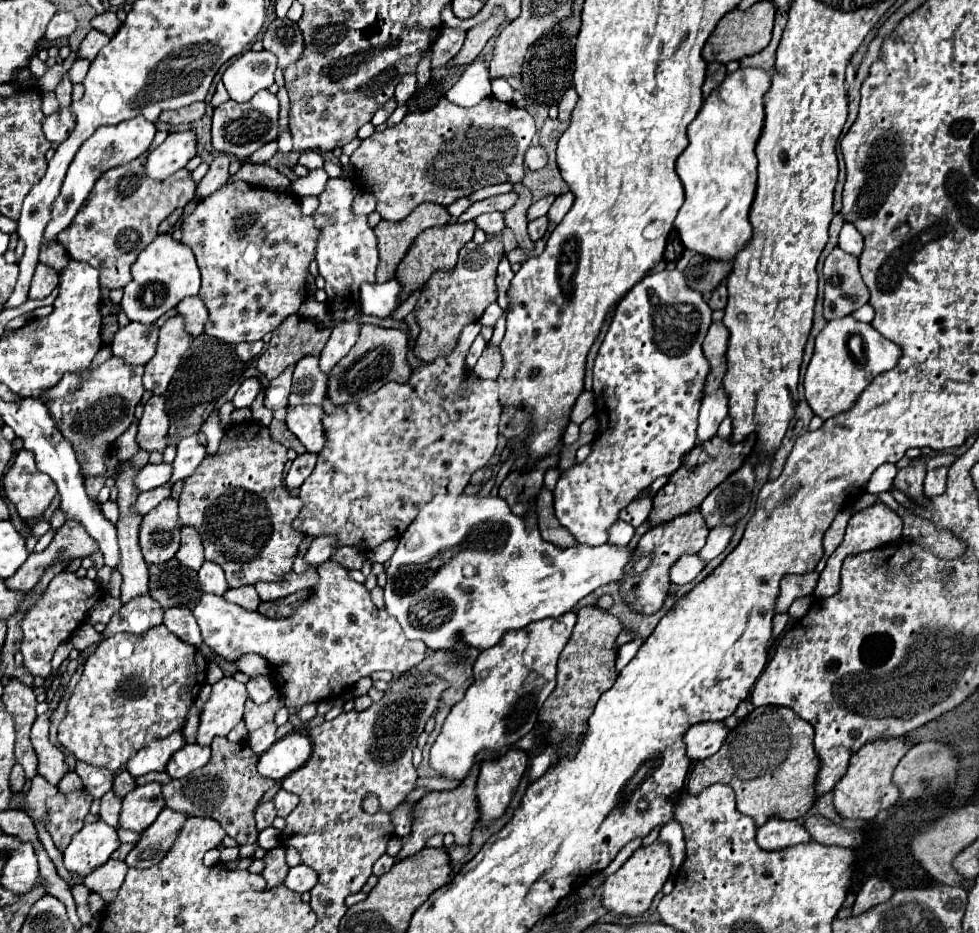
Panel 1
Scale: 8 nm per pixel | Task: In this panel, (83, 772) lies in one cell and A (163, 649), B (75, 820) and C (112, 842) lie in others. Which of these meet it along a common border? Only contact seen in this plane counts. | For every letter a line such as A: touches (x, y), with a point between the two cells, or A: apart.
A: touches (96, 766)
B: touches (88, 793)
C: apart

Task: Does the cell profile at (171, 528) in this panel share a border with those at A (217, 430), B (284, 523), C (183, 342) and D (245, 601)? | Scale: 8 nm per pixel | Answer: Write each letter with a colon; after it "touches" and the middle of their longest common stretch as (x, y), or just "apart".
A: apart
B: touches (177, 513)
C: apart
D: apart

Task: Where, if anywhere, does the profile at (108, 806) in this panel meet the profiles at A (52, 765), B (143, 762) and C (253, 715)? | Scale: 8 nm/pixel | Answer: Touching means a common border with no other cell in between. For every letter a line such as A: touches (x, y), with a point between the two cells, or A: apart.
A: apart
B: apart
C: apart

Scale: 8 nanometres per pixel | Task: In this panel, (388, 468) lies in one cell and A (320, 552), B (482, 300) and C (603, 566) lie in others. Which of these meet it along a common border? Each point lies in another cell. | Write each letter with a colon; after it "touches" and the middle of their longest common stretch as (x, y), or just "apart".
A: touches (324, 535)
B: touches (456, 344)
C: touches (423, 505)

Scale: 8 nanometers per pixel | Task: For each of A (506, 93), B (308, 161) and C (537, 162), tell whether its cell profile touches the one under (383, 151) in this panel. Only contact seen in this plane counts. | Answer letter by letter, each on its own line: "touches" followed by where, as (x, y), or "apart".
A: touches (500, 100)
B: apart
C: touches (523, 156)

